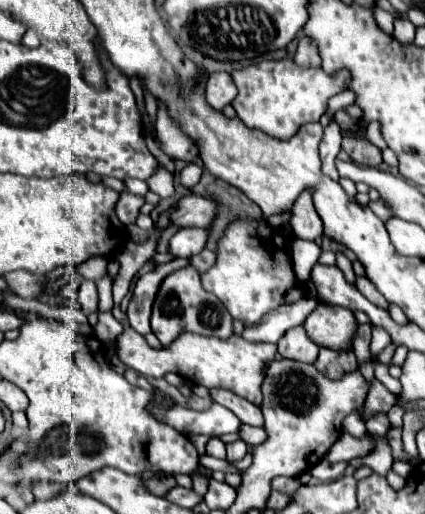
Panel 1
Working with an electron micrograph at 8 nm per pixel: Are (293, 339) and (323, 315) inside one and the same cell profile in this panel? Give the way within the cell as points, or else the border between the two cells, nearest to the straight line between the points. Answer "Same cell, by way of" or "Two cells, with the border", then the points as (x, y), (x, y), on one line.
Two cells, with the border (303, 326), (304, 330), (306, 331), (307, 337), (310, 338), (310, 340), (314, 342), (315, 345), (318, 345), (319, 348)

